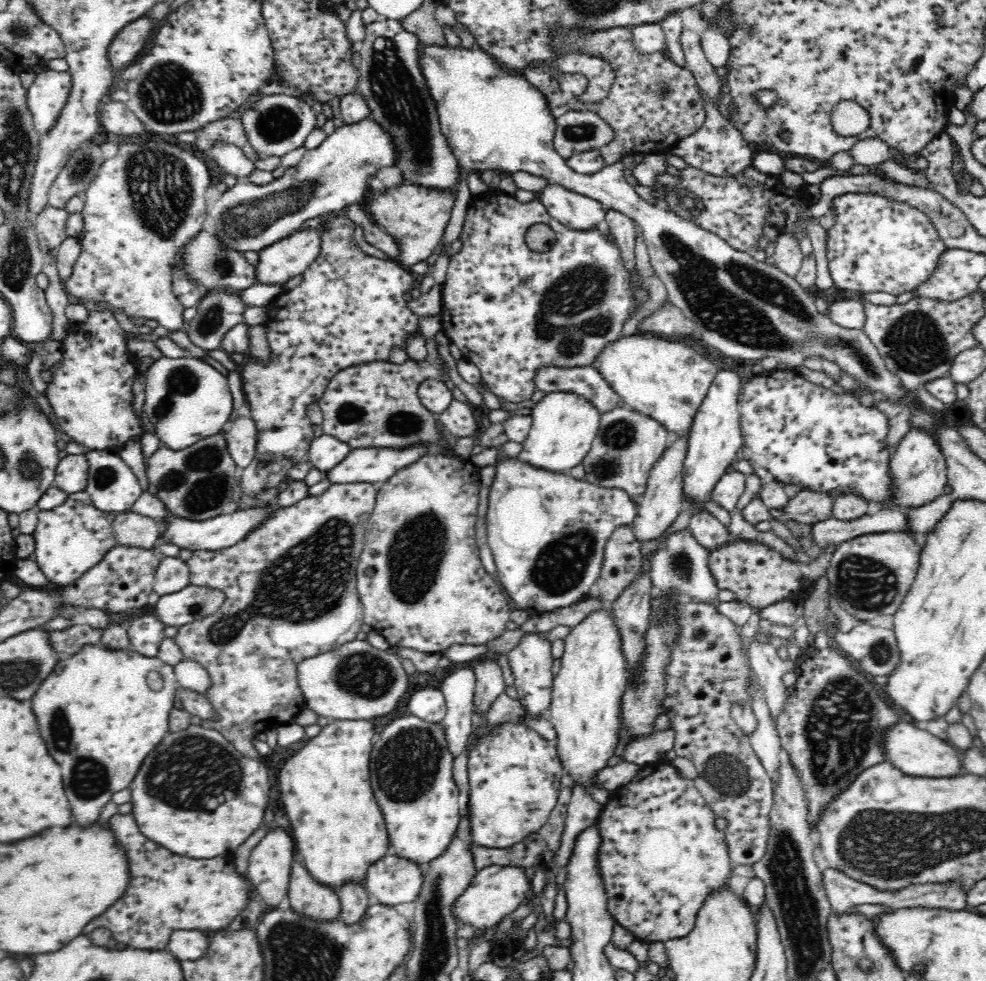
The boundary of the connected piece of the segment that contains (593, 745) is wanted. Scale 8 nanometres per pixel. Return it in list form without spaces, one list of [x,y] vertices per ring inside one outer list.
[[[604,602],[602,608],[590,612],[580,624],[570,627],[570,632],[564,638],[564,653],[558,674],[554,677],[551,705],[547,716],[557,732],[555,748],[561,758],[562,766],[575,782],[583,782],[590,797],[605,805],[610,791],[597,790],[592,784],[592,778],[598,770],[608,767],[608,760],[614,756],[618,744],[620,730],[620,698],[624,694],[627,681],[627,662],[622,651],[622,637],[619,626],[615,623],[611,605]]]

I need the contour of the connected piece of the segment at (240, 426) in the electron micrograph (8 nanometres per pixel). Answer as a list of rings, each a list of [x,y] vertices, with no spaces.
[[[241,417],[230,422],[224,437],[228,452],[236,466],[245,469],[254,459],[257,446],[256,425],[252,417]]]

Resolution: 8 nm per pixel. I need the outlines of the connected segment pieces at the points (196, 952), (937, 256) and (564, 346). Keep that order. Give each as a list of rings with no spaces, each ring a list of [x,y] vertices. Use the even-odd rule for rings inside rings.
[[[174,931],[170,935],[167,950],[179,961],[195,961],[207,955],[209,940],[202,931]]]
[[[850,192],[834,197],[831,207],[835,222],[824,232],[824,241],[828,271],[836,288],[851,292],[856,290],[863,294],[888,292],[900,296],[904,292],[916,290],[919,284],[926,282],[939,265],[942,253],[948,249],[933,221],[922,209],[910,206],[909,202],[888,198],[879,192]]]
[[[488,192],[485,197],[473,198],[466,213],[466,220],[463,224],[461,235],[462,251],[449,260],[448,270],[446,273],[445,282],[443,284],[443,305],[442,305],[442,324],[441,328],[446,333],[446,336],[451,340],[451,344],[456,344],[461,350],[466,361],[475,364],[481,372],[481,380],[483,384],[493,392],[497,398],[504,398],[508,402],[522,402],[528,400],[535,391],[534,372],[540,366],[590,366],[597,358],[597,355],[602,352],[602,349],[608,342],[616,340],[622,332],[622,326],[628,321],[635,312],[635,309],[640,308],[640,302],[636,298],[636,290],[641,290],[648,294],[648,291],[642,281],[640,273],[635,268],[628,269],[625,267],[625,262],[620,255],[620,247],[618,247],[614,237],[608,236],[605,232],[606,225],[594,226],[590,230],[572,230],[558,220],[552,218],[552,215],[546,210],[546,207],[537,198],[530,202],[523,203],[516,200],[511,195],[502,192]],[[535,224],[546,224],[554,230],[555,244],[548,252],[536,252],[532,250],[526,242],[526,232]]]

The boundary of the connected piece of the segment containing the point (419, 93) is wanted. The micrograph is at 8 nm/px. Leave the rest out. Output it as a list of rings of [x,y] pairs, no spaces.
[[[380,19],[366,25],[364,41],[359,44],[360,64],[358,92],[368,103],[372,119],[393,138],[397,148],[397,164],[402,176],[409,180],[408,184],[432,187],[438,190],[452,190],[459,182],[459,164],[446,143],[446,137],[440,131],[436,104],[431,98],[428,85],[421,72],[420,40],[412,32],[407,32],[399,20]]]

